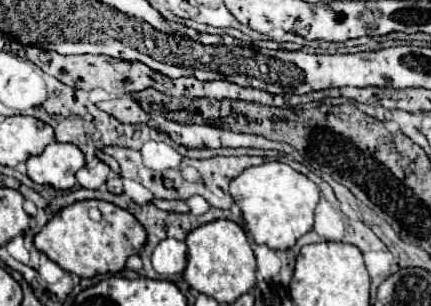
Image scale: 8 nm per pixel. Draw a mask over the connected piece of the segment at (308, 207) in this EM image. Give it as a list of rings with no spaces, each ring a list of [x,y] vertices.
[[[267,161],[257,167],[247,167],[247,171],[231,181],[229,191],[241,207],[245,225],[255,243],[271,249],[291,249],[299,237],[313,229],[313,215],[321,195],[319,187],[287,163]]]

